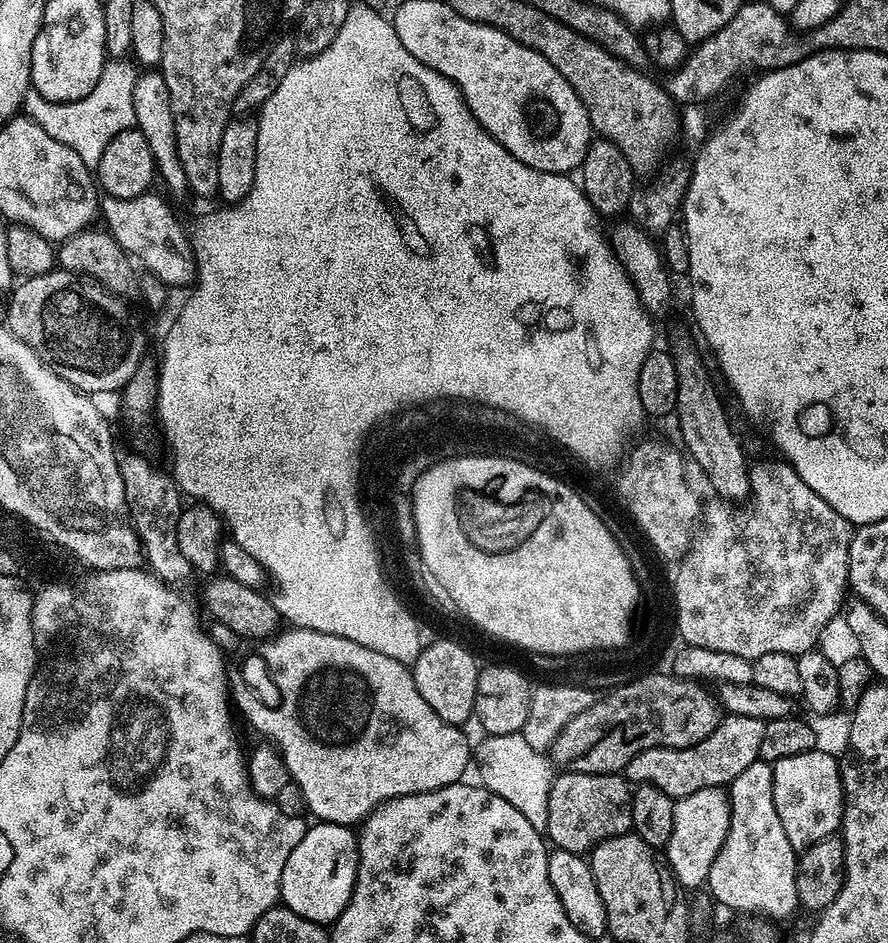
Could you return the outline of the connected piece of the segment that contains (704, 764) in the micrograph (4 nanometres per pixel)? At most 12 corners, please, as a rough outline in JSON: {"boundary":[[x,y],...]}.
{"boundary":[[725,715],[690,748],[642,750],[633,785],[679,798],[731,785],[760,755],[765,721]]}

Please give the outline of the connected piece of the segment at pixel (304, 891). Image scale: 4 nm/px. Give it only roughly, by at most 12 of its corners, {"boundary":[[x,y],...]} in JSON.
{"boundary":[[313,823],[292,844],[283,907],[331,925],[352,896],[351,827]]}

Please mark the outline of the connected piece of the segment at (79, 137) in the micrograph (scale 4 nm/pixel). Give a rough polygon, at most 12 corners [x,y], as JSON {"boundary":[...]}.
{"boundary":[[108,66],[68,104],[24,95],[22,110],[86,168],[136,123],[133,83]]}

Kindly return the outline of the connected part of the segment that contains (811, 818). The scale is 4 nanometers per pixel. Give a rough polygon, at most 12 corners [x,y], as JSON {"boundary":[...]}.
{"boundary":[[811,750],[771,761],[774,810],[792,848],[844,817],[842,764]]}

